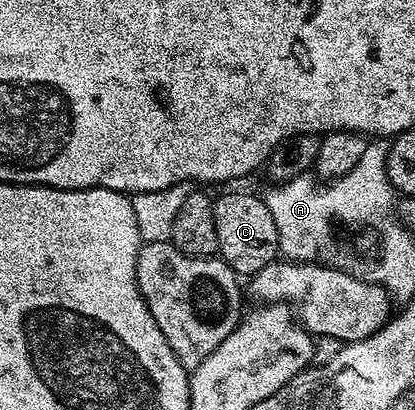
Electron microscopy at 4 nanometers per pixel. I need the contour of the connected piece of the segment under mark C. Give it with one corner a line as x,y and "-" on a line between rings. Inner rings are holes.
225,194
214,201
215,236
219,236
217,245
220,257
236,272
238,276
252,276
259,273
267,264
278,261
279,258
279,232
275,228
275,216
267,208
264,197
253,194

